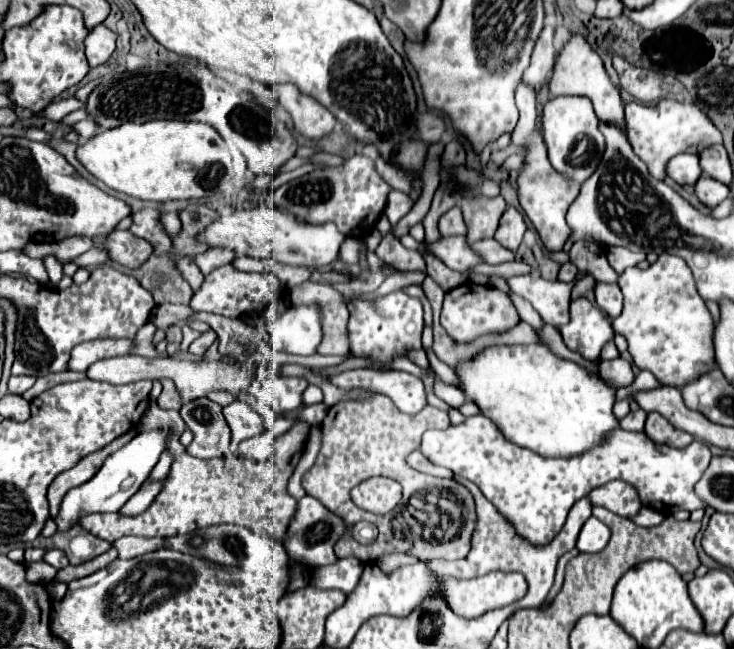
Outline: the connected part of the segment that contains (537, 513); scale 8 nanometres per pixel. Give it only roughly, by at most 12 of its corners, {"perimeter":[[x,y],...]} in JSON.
{"perimeter":[[484,415],[426,431],[422,455],[480,487],[532,545],[614,479],[660,511],[702,509],[704,441],[616,429],[542,457]]}

